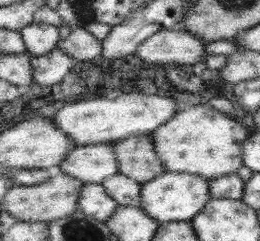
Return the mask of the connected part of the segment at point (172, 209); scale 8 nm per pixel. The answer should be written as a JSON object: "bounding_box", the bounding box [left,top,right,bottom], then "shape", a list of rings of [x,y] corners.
{"bounding_box":[140,170,212,224],"shape":[[[167,170],[164,174],[157,176],[156,179],[142,183],[142,202],[140,202],[140,208],[161,224],[192,221],[205,211],[206,205],[212,198],[210,179],[208,177]]]}

